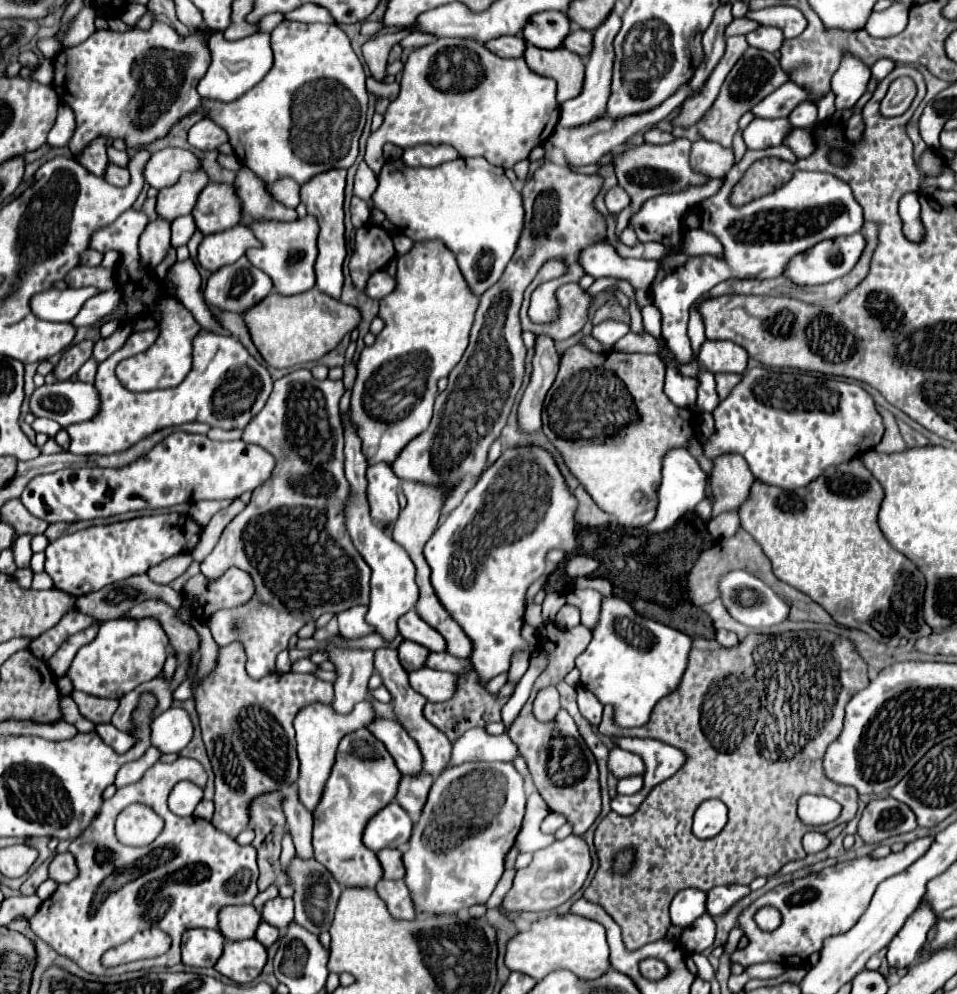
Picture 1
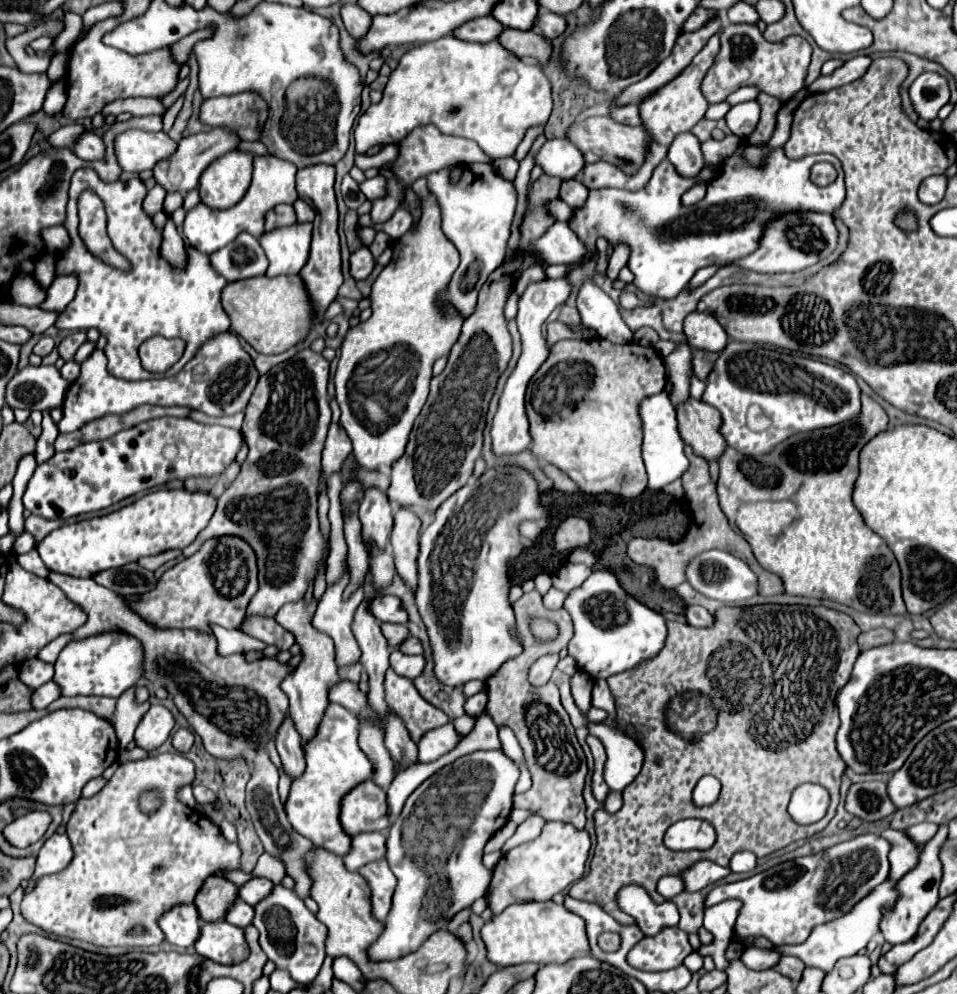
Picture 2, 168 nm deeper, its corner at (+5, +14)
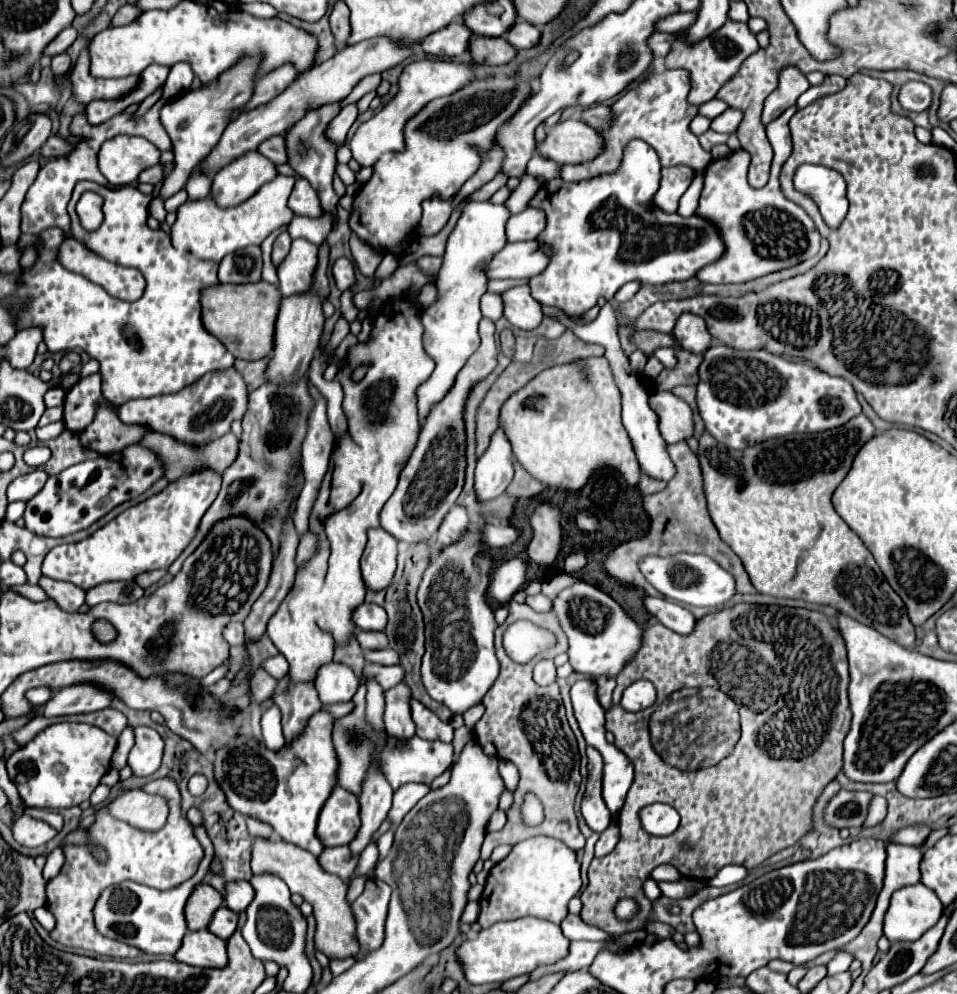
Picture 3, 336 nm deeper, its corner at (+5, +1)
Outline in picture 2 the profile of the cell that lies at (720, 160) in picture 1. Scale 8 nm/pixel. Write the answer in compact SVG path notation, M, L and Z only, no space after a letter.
M683 132L671 142L667 158L677 168L677 172L681 176L687 176L687 178L695 176L705 164L701 142L691 132Z

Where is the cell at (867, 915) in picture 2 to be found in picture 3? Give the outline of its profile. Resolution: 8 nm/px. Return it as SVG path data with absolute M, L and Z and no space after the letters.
M837 953L829 963L827 963L827 971L829 975L837 975L837 973L843 973L849 969L853 957L849 953Z

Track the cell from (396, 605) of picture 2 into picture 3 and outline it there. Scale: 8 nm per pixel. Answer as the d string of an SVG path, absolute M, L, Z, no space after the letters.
M363 601L359 607L353 609L351 621L357 629L363 631L383 631L383 625L387 623L387 613L383 613L379 605Z

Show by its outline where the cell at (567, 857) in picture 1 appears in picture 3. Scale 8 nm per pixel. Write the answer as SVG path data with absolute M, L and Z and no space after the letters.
M531 837L513 845L511 853L497 863L487 877L483 895L479 899L479 925L491 927L497 921L519 919L527 915L559 923L567 915L569 899L581 889L579 867L581 865L575 851L551 837Z

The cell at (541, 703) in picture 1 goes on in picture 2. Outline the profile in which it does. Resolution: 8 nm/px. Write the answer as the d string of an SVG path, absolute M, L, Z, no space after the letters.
M549 654L549 656L541 656L529 670L529 682L533 688L539 688L543 684L547 684L551 680L551 674L555 670L559 662L557 654Z

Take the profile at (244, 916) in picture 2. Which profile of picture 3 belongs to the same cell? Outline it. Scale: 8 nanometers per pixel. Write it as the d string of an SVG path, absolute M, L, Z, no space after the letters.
M221 905L221 907L213 913L211 923L209 923L207 929L209 929L213 935L217 935L219 939L229 939L231 933L235 931L235 927L237 927L237 915L231 913L231 909L227 909L225 905Z

